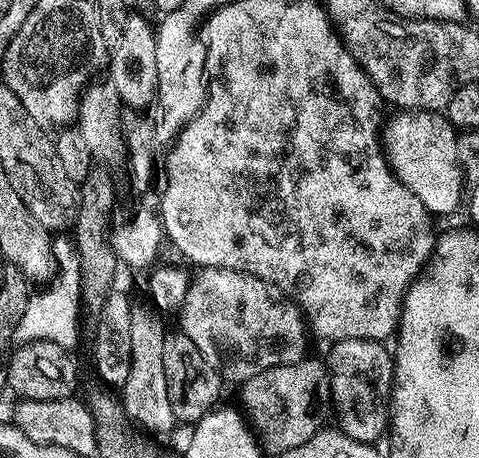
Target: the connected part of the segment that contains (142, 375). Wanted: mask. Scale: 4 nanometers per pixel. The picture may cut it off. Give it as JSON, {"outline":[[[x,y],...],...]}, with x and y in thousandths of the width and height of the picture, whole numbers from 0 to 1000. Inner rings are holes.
{"outline":[[[286,677],[276,692],[276,786],[271,814],[255,838],[255,878],[259,902],[286,934],[303,932],[309,941],[351,941],[363,930],[359,895],[351,882],[347,823],[338,806],[338,762],[344,729],[334,705],[317,688]]]}

